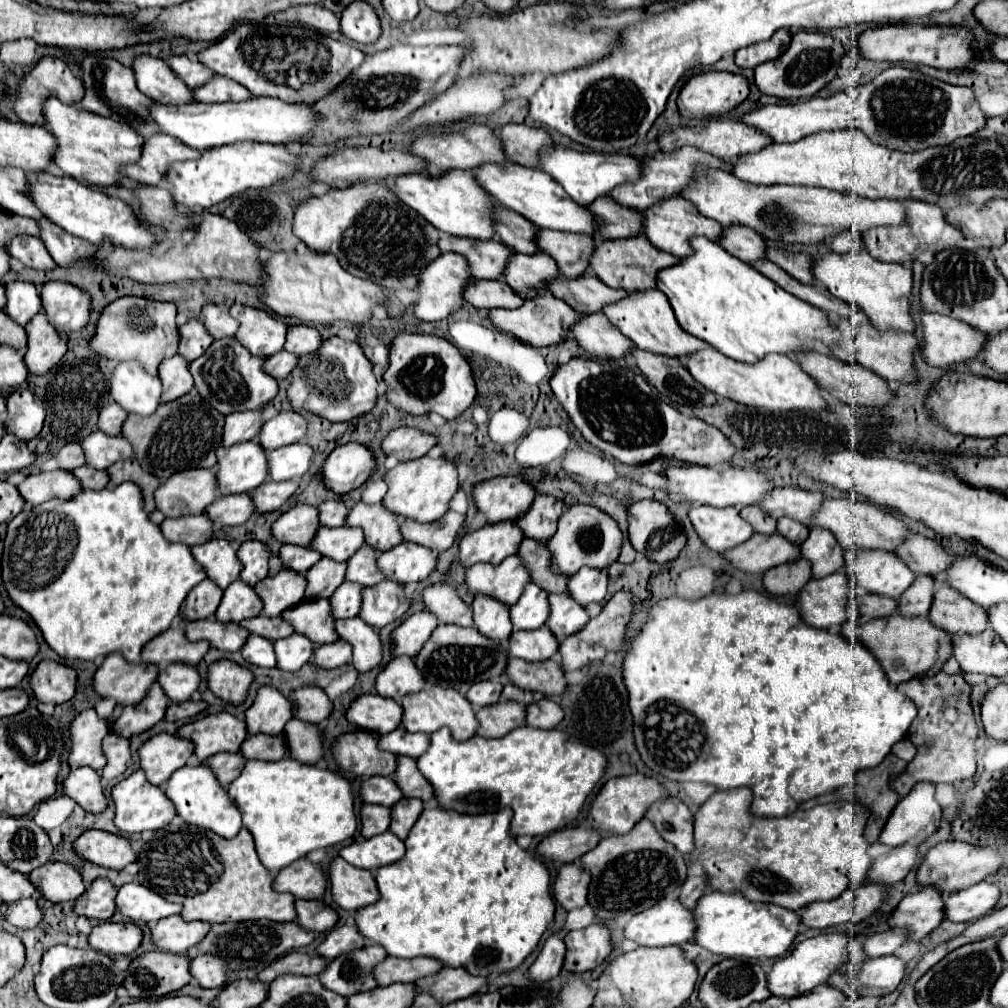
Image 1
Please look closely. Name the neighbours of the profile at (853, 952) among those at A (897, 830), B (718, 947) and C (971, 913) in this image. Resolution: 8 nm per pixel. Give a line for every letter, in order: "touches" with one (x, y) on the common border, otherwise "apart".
A: apart
B: touches (785, 954)
C: apart

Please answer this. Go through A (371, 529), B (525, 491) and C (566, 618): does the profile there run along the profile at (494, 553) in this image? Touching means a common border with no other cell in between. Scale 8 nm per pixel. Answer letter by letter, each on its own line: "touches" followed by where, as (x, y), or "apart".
A: apart
B: touches (501, 522)
C: apart

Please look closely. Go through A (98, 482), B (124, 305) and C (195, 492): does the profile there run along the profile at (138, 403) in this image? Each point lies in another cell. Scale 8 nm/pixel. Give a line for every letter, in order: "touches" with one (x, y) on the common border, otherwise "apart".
A: apart
B: touches (140, 366)
C: apart

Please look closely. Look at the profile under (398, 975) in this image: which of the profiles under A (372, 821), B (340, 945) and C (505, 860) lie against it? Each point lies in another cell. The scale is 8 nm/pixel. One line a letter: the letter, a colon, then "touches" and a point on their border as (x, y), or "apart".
A: apart
B: apart
C: touches (418, 956)

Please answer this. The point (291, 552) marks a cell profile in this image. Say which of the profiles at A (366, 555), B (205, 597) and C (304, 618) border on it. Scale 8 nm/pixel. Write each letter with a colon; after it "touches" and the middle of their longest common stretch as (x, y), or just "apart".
A: apart
B: apart
C: apart

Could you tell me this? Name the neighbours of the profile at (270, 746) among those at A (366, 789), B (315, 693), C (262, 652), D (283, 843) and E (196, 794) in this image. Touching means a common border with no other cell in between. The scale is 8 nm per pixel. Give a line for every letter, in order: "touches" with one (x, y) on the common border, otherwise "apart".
A: apart
B: apart
C: apart
D: touches (266, 761)
E: apart

